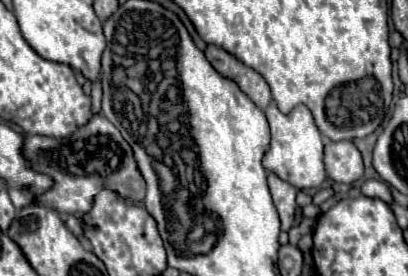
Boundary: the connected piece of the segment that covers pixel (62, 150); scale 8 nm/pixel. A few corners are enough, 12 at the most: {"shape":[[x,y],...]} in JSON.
{"shape":[[92,116],[66,138],[24,136],[26,164],[54,180],[36,202],[84,214],[110,188],[146,182],[116,126]]}

